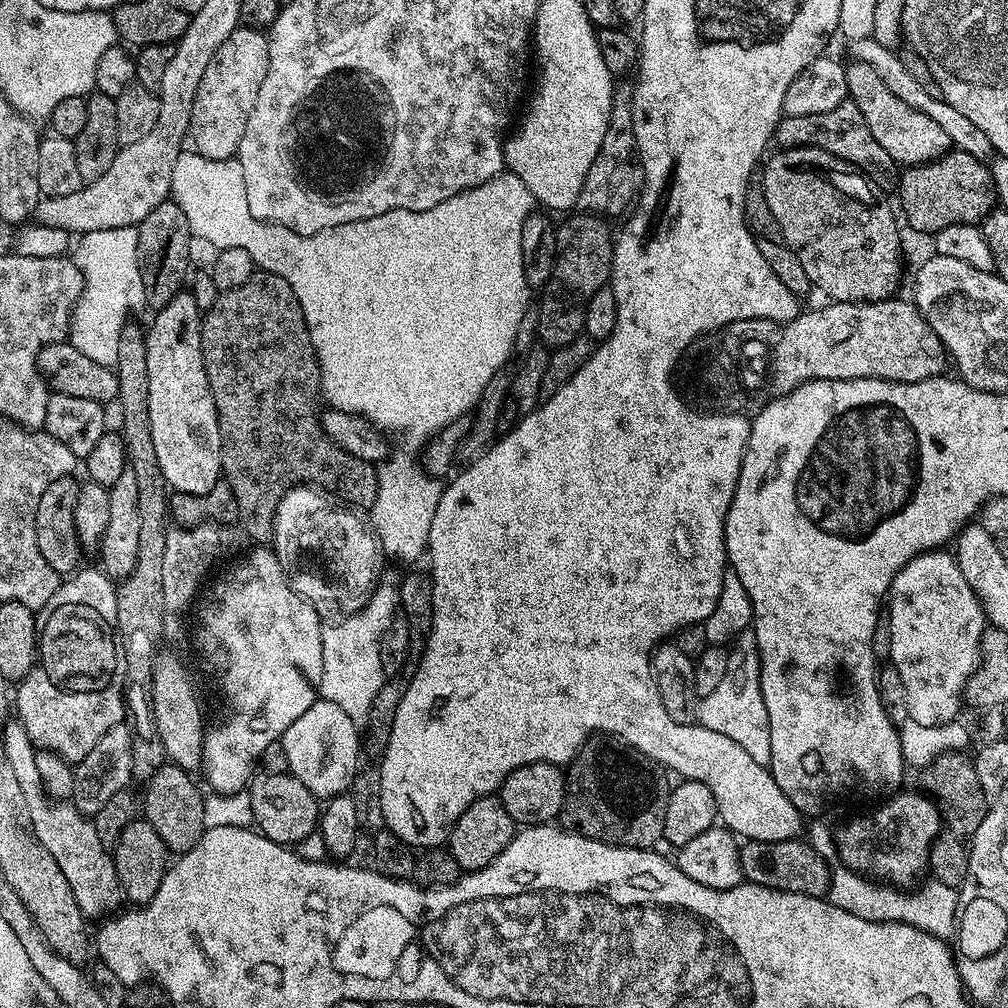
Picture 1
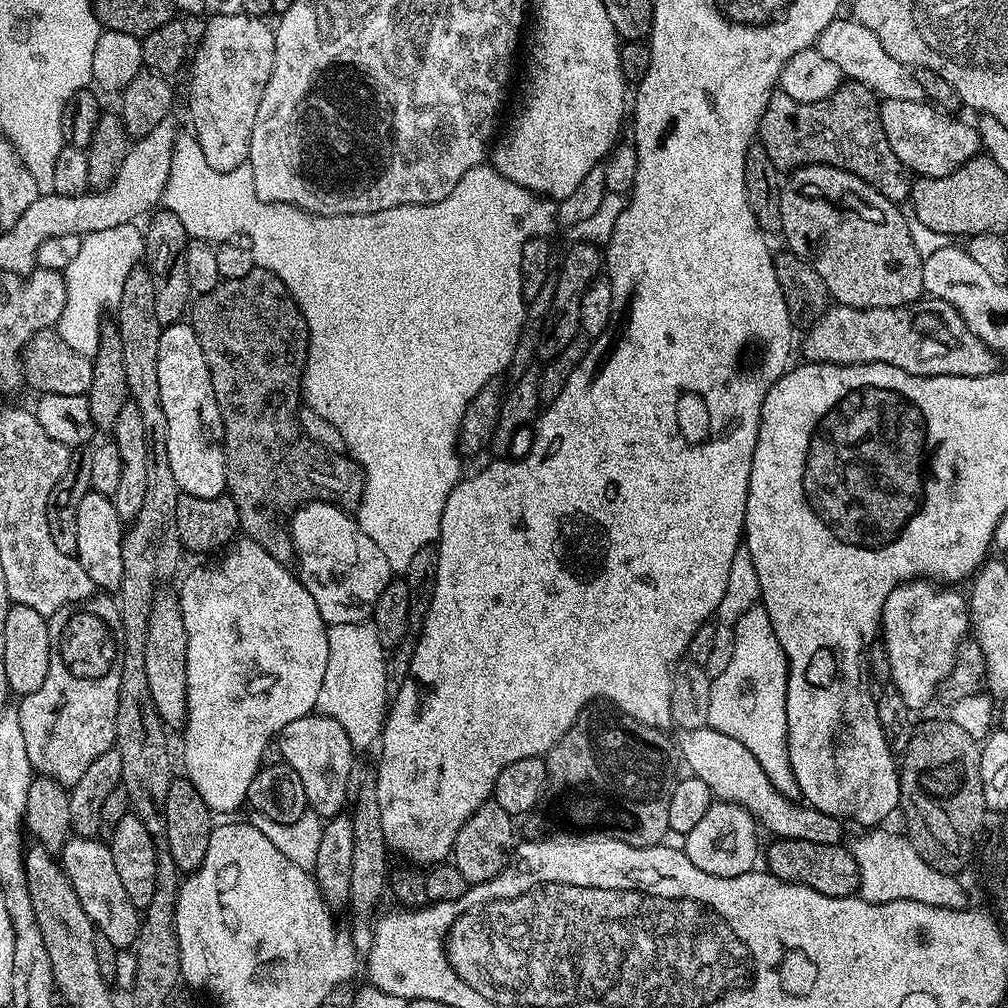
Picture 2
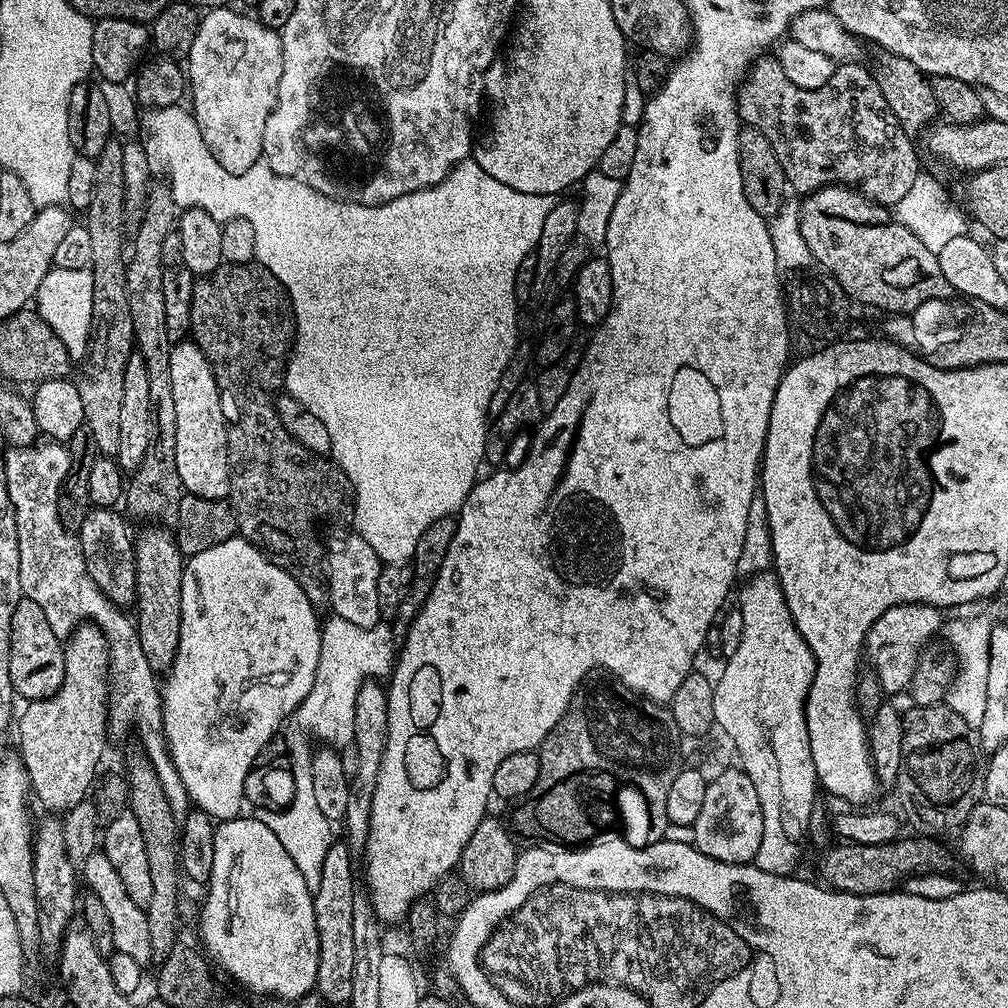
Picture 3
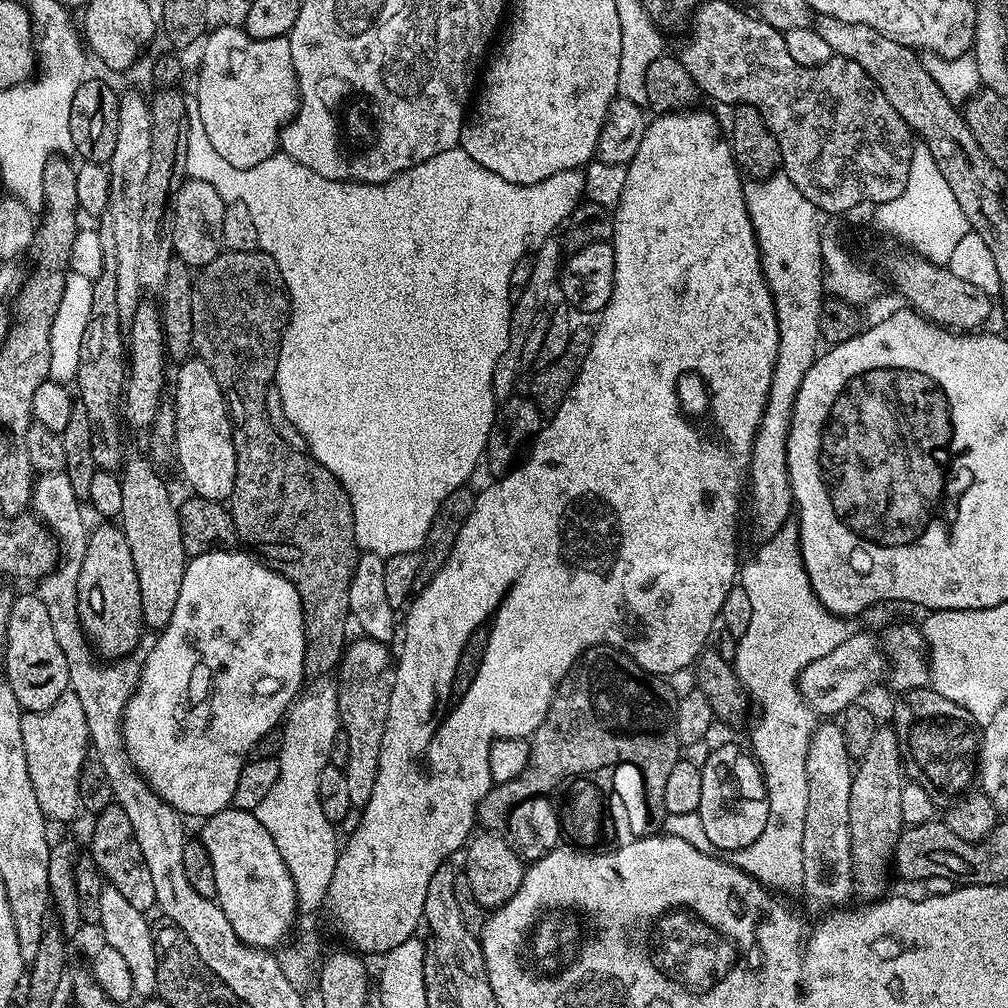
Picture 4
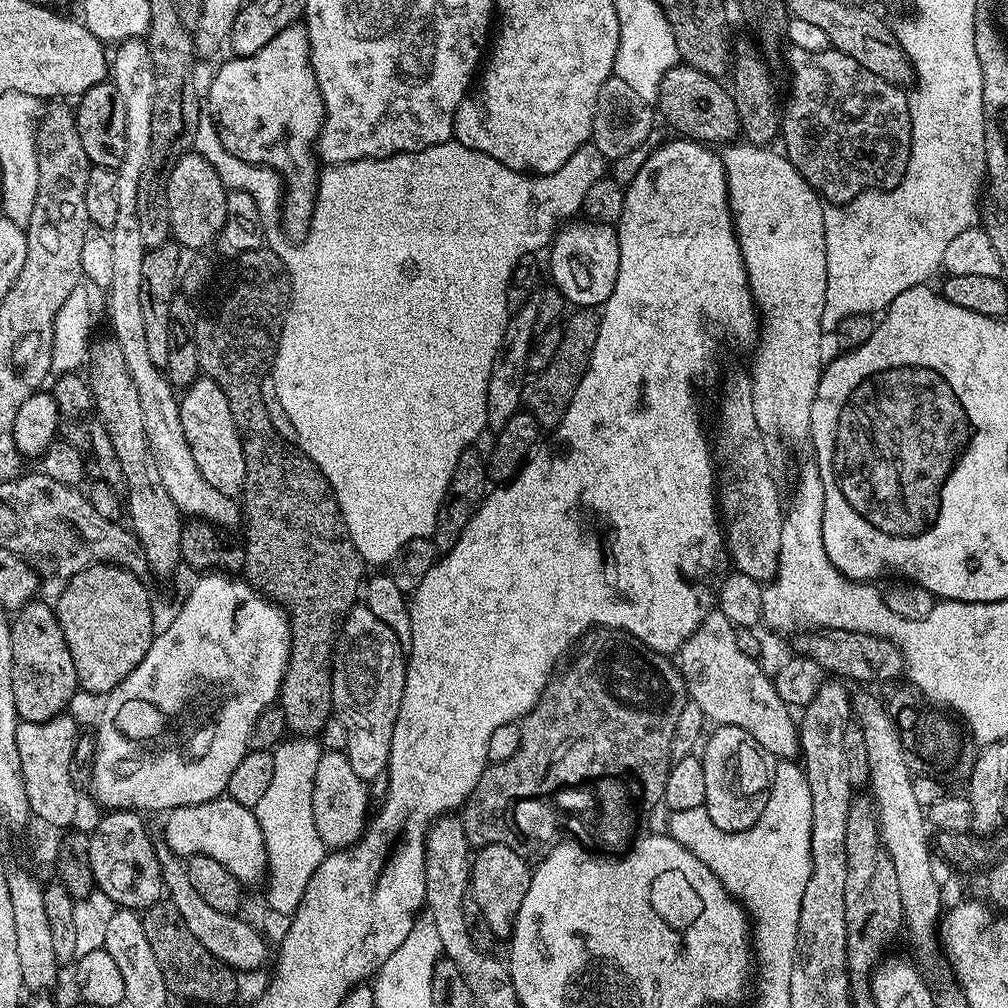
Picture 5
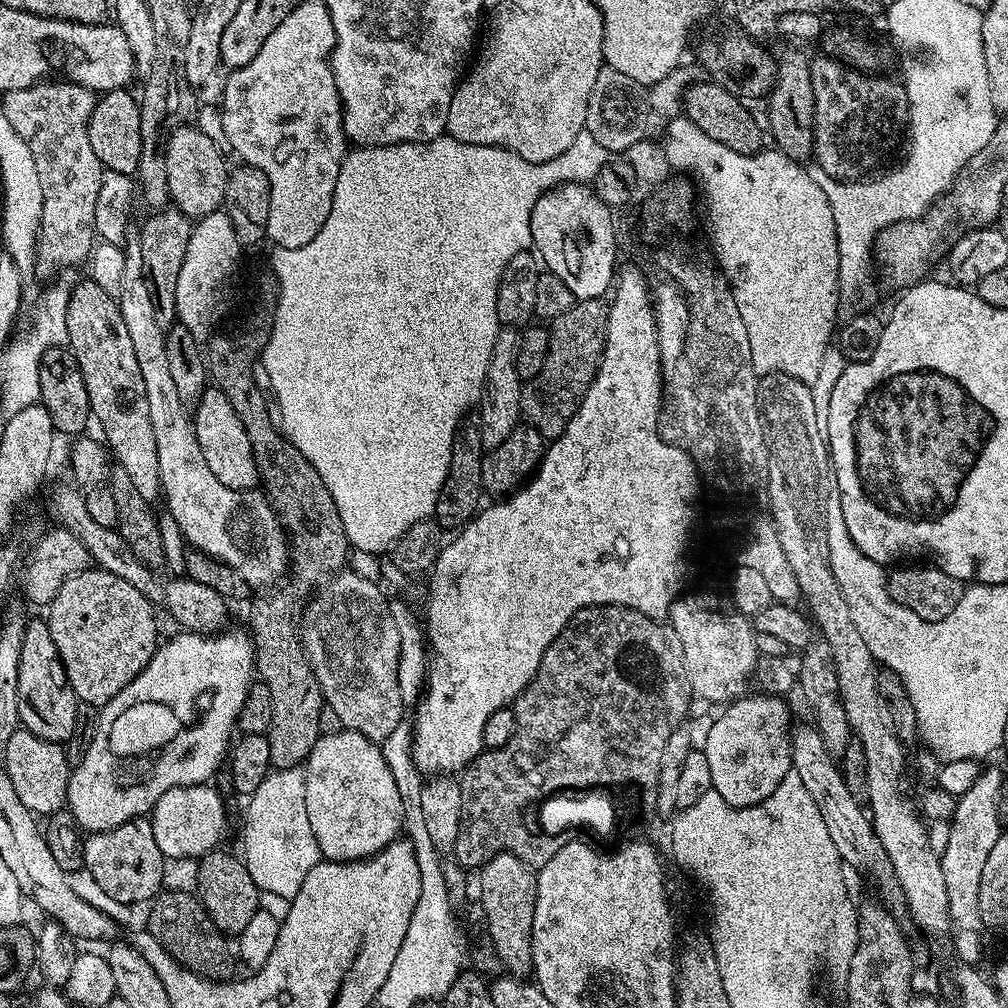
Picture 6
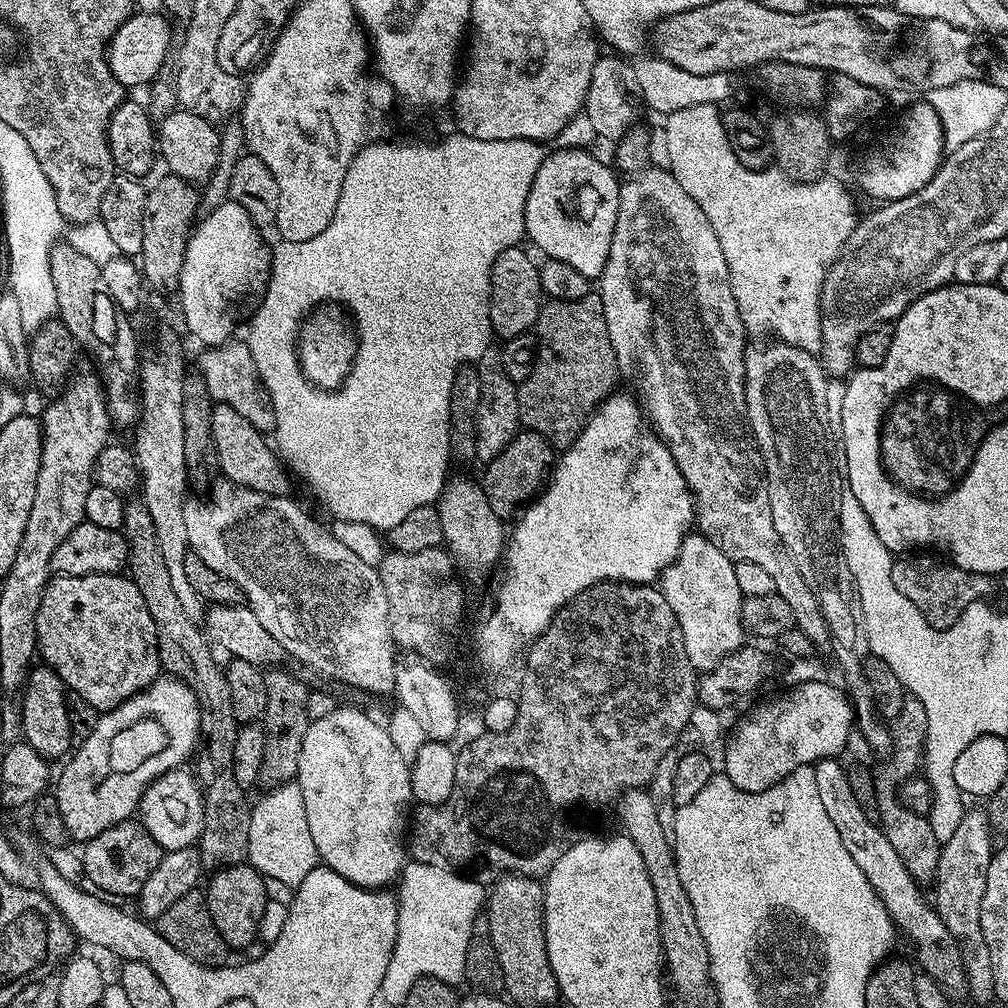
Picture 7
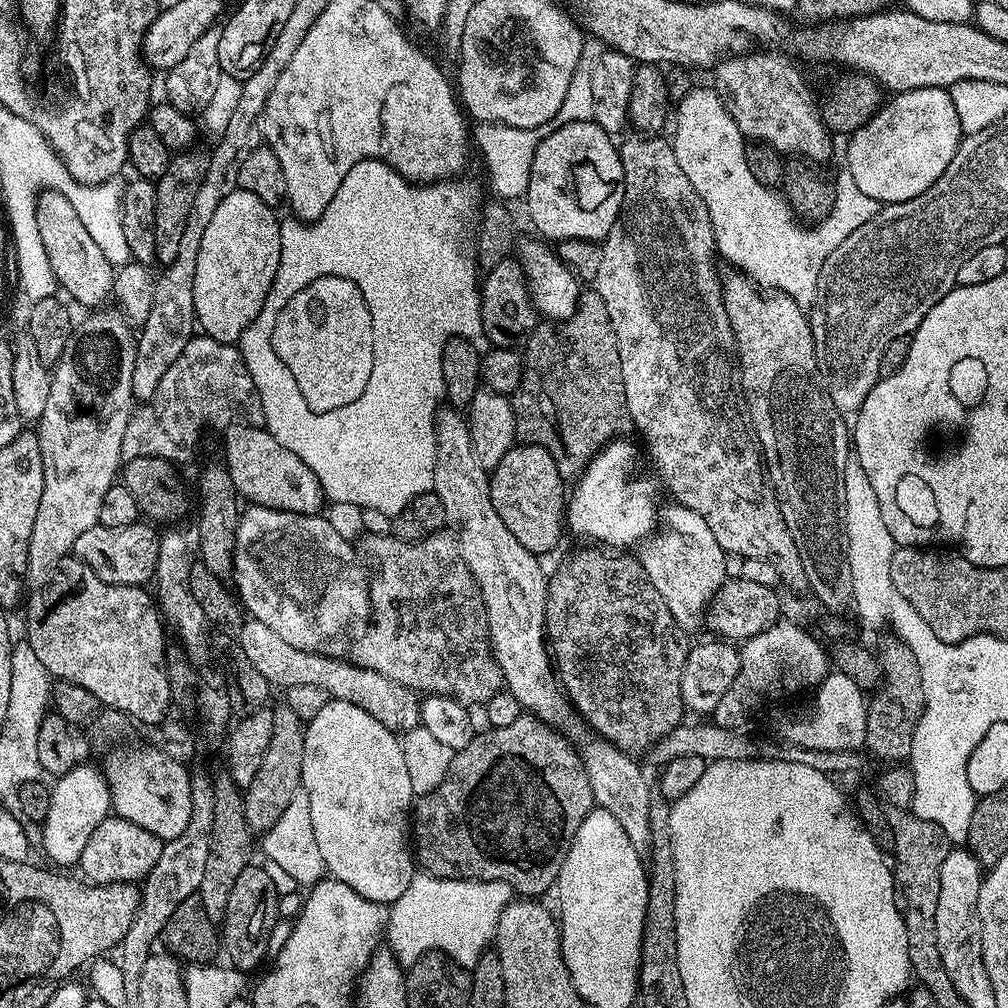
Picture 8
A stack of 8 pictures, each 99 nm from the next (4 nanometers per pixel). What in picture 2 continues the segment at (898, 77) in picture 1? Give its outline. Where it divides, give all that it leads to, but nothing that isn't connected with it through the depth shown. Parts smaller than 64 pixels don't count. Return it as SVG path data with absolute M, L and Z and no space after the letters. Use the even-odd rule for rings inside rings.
M854 19L832 20L830 26L826 26L822 30L814 47L820 51L822 58L830 58L830 62L834 62L834 66L840 68L841 77L857 80L877 97L898 102L925 99L915 71L909 65L898 62L898 58L890 58L890 54L886 54L886 46L882 46L878 34L874 34L874 30L866 30L866 26L862 26Z

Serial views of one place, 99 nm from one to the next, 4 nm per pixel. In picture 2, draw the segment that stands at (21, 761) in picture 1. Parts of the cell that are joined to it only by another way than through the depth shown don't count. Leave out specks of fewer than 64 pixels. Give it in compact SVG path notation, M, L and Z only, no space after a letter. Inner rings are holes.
M73 835L64 845L62 867L82 902L82 910L86 910L88 917L93 922L98 922L102 929L103 939L109 940L118 950L131 949L140 934L142 916L130 902L118 878L118 869L114 866L111 847L102 841L100 838Z

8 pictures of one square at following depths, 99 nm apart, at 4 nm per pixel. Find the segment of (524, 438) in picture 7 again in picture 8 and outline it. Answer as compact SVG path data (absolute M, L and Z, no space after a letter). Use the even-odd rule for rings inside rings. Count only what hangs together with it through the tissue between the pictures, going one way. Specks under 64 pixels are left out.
M517 442L512 445L512 449L506 454L506 458L502 458L502 462L498 462L496 468L491 469L488 485L490 486L490 502L494 502L494 510L498 510L498 518L502 518L502 523L506 525L506 530L510 530L510 534L514 534L514 538L518 538L518 542L522 542L522 546L526 546L526 550L543 554L543 552L552 552L560 544L560 535L566 532L566 480L560 476L558 466L555 464L555 458L551 456L540 445L525 444Z

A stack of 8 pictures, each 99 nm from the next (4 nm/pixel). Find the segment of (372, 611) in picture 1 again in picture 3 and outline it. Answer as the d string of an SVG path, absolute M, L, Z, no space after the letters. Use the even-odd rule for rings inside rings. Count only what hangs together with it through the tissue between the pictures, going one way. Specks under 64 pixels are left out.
M335 614L329 617L329 620L323 621L320 630L320 653L314 686L310 686L310 694L302 698L292 713L290 724L302 735L313 736L321 740L321 745L339 750L352 743L354 738L354 706L358 702L358 690L365 682L387 677L391 673L398 649L392 641L391 627L363 628Z

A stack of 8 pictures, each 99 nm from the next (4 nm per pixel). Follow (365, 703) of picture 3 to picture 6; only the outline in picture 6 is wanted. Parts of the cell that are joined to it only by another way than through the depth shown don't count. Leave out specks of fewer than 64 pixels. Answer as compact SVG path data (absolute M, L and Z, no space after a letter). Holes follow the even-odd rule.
M348 571L335 573L307 601L298 631L325 705L334 708L345 729L381 742L393 733L406 712L398 691L400 635L379 586Z

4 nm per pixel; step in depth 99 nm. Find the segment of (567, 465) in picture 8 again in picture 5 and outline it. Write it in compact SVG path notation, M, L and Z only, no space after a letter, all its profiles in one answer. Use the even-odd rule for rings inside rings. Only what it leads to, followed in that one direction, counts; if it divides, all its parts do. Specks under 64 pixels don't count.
M579 309L574 313L568 324L561 329L561 338L556 354L551 359L550 366L533 375L521 389L521 401L525 411L529 412L540 427L551 430L560 424L561 418L569 406L570 398L577 389L584 370L588 366L589 355L597 340L600 329L599 317L591 309Z

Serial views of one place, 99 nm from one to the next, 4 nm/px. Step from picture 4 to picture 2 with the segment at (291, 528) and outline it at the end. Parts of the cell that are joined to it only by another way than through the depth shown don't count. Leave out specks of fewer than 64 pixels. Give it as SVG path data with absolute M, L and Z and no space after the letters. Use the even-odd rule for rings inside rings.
M257 266L250 270L250 274L242 274L242 278L221 279L220 283L204 295L197 295L190 308L190 323L194 334L198 334L198 342L202 346L202 354L206 354L206 366L210 370L210 382L214 386L214 398L220 407L220 417L224 423L224 461L226 462L226 492L232 497L234 506L238 506L238 518L243 535L247 539L258 542L279 564L288 566L293 563L292 538L290 535L289 520L293 511L301 504L311 504L313 500L322 500L326 504L334 504L341 510L352 510L360 503L360 495L364 492L364 474L357 472L354 467L328 452L320 452L319 448L312 447L300 433L296 431L299 419L294 413L300 407L300 380L304 378L304 327L306 322L300 312L300 307L294 302L290 290L274 274L265 268Z

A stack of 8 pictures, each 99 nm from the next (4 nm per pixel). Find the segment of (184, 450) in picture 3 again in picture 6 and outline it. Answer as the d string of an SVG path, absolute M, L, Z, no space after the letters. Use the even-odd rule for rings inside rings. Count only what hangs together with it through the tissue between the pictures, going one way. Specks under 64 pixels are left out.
M208 386L202 394L201 401L194 409L194 423L198 446L202 446L210 471L217 476L222 486L230 486L234 490L252 490L260 484L258 466L254 462L254 454L250 450L250 438L246 438L246 430L234 414L234 406L230 406L230 398L226 398L223 390Z

